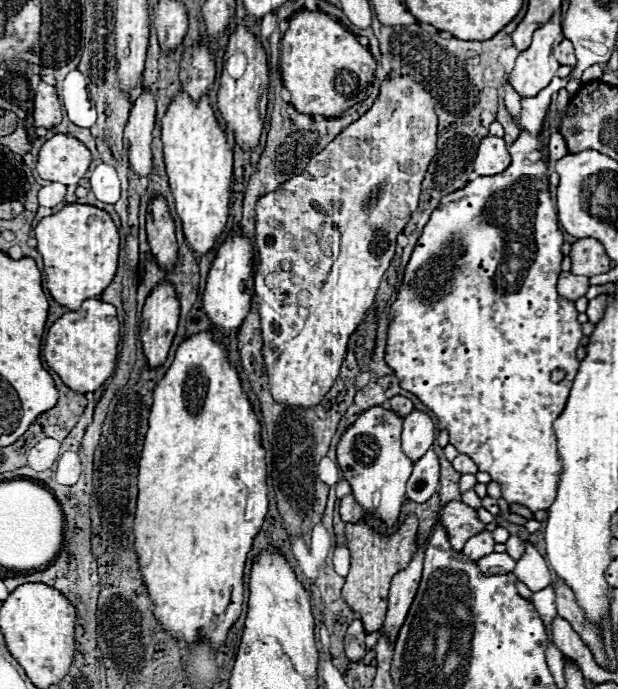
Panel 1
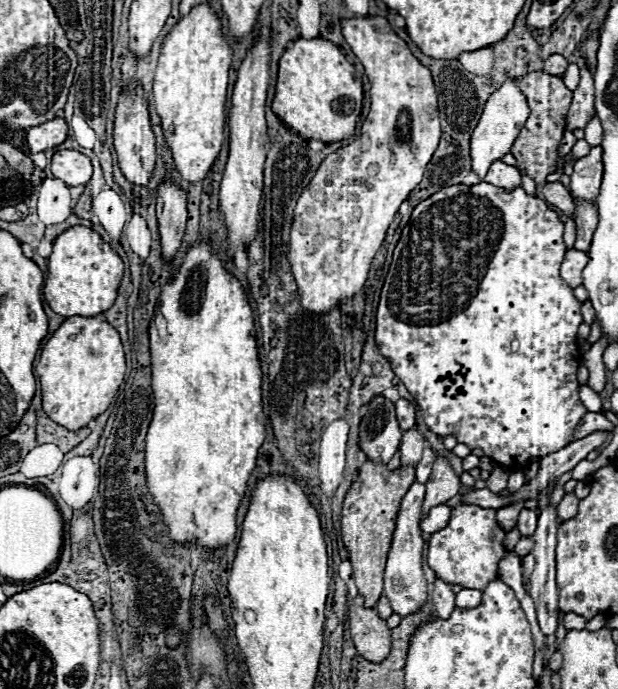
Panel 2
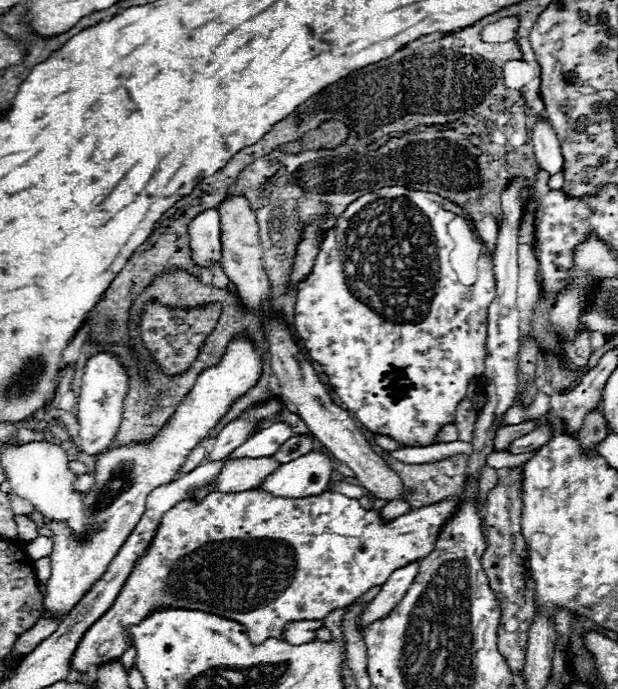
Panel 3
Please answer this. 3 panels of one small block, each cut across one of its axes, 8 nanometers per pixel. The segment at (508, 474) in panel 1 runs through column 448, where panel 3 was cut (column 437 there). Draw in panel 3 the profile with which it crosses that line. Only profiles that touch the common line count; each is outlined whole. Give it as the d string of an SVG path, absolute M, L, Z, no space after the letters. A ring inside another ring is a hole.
M384 186L370 194L364 194L362 198L354 200L344 210L344 214L336 220L336 224L326 232L326 240L320 248L314 270L308 276L308 280L302 284L302 288L298 290L298 296L296 296L292 326L296 330L296 336L302 340L310 360L320 364L322 374L326 374L326 382L332 388L332 392L342 400L346 410L352 412L364 428L368 428L376 434L390 436L394 442L406 444L406 446L434 444L438 432L446 424L452 424L456 420L456 408L458 408L460 400L466 398L468 384L476 376L482 376L486 370L484 360L486 360L486 336L488 336L488 306L496 296L494 262L490 260L490 256L488 256L488 260L486 258L478 260L478 272L476 272L472 284L464 286L460 282L458 272L450 264L450 252L454 250L454 240L448 234L448 222L470 222L470 220L466 218L464 210L460 206L456 206L454 202L450 202L438 194L430 194L430 192L422 192L422 190L408 190L404 186Z

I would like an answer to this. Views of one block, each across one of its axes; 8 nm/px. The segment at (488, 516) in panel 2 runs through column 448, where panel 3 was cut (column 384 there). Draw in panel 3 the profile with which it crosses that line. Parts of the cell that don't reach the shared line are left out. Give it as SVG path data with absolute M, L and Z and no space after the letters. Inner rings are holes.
M264 490L238 494L212 492L200 502L180 502L162 516L150 548L136 560L114 606L82 636L72 658L72 668L86 672L92 666L118 660L124 650L130 648L130 626L140 624L158 608L202 610L236 620L246 626L248 638L254 644L266 638L284 640L286 622L322 620L332 610L352 604L370 588L382 586L398 566L406 566L430 554L442 526L456 510L458 500L440 500L382 522L380 510L362 510L358 500L338 492L322 492L308 498L282 498Z

